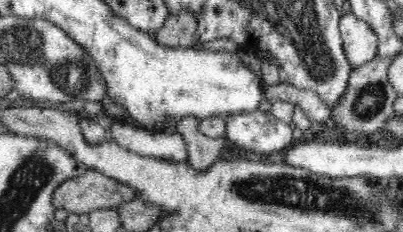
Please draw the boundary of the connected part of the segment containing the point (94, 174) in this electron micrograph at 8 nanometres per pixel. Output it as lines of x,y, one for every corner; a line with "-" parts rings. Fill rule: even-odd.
87,169
82,175
60,184
52,194
51,203
55,209
82,214
105,208
116,209
134,199
134,188
96,169

